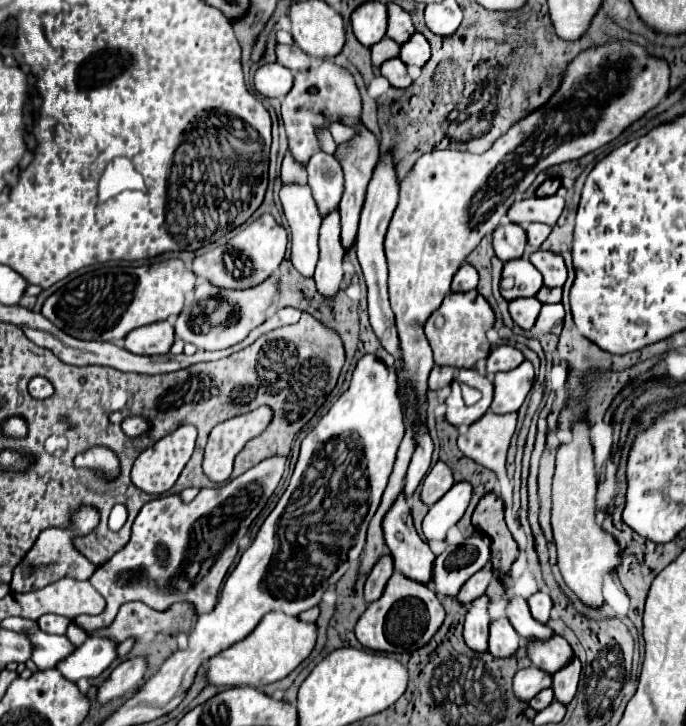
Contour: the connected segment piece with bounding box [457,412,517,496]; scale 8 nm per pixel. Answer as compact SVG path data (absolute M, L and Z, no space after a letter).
M487 412L483 418L479 418L477 422L473 422L471 426L463 428L461 434L459 434L459 450L475 460L477 464L485 464L485 468L491 468L493 472L497 472L499 476L499 496L505 496L507 492L511 494L511 484L509 484L509 478L505 474L505 456L507 456L507 448L509 448L509 442L511 442L511 436L515 432L515 426L517 426L517 414L493 414L493 412Z

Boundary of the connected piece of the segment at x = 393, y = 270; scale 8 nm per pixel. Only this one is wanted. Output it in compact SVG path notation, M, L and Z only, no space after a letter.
M609 40L601 46L591 46L583 52L579 52L563 70L561 82L553 96L539 106L537 110L529 112L523 116L519 122L515 122L503 136L499 136L489 150L483 154L473 154L473 152L459 152L459 150L435 150L429 154L423 154L415 168L411 170L411 176L403 180L401 184L401 194L399 194L399 204L395 208L395 214L391 218L387 236L385 236L385 256L387 256L387 266L389 266L389 300L391 308L395 312L395 324L399 332L399 348L401 348L401 358L403 358L403 370L407 380L415 386L413 390L417 392L415 404L405 404L405 390L397 390L397 398L401 404L401 414L403 414L403 424L405 424L405 436L397 452L397 460L393 466L393 472L389 476L387 488L383 492L381 504L369 524L367 532L367 544L361 554L359 562L359 574L369 574L375 562L387 552L387 544L383 544L383 516L389 512L391 504L395 504L397 496L403 492L403 478L409 466L409 460L417 448L417 432L415 428L419 424L427 424L427 378L433 368L433 352L431 346L423 334L423 326L431 312L435 312L443 298L449 294L451 280L459 266L465 262L469 252L475 250L475 246L481 242L481 238L487 234L487 230L495 230L499 226L499 220L511 204L517 200L517 194L527 190L535 176L553 166L561 164L567 160L577 160L585 156L587 152L593 152L613 138L617 138L629 124L639 120L647 110L659 104L659 100L667 94L669 90L669 64L665 58L655 58L647 52L645 46L631 42L631 40Z

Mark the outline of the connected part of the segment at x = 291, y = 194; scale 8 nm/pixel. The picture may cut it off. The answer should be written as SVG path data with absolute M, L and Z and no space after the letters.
M283 184L279 192L285 218L291 226L291 262L303 276L313 276L317 265L317 232L321 214L309 184Z

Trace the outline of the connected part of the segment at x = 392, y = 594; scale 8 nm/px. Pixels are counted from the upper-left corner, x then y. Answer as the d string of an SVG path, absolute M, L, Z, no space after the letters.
M395 572L387 582L383 596L371 602L359 618L355 626L355 636L369 650L403 654L423 648L423 644L427 644L433 638L433 634L441 628L443 620L445 610L437 600L435 592L429 586L419 584L415 580L407 580L407 576Z

